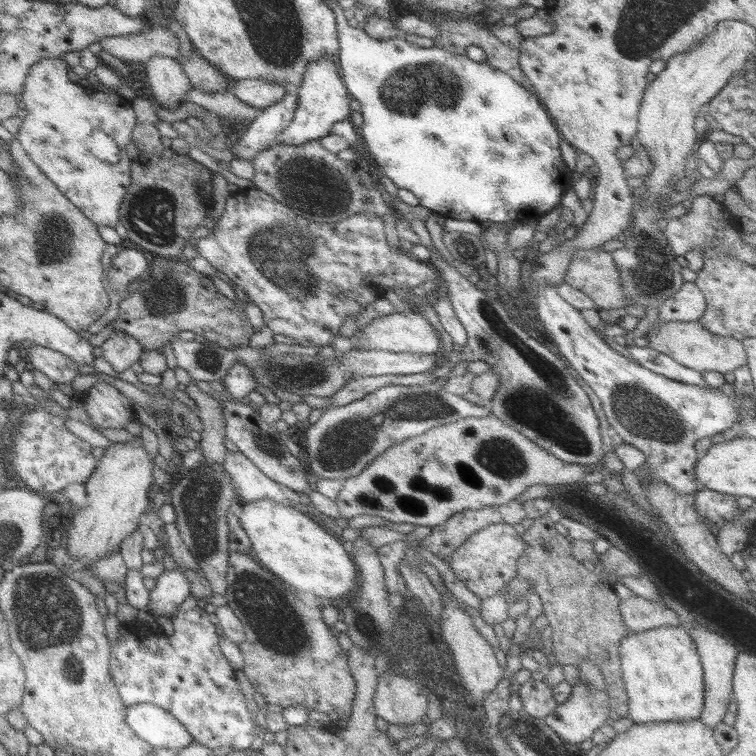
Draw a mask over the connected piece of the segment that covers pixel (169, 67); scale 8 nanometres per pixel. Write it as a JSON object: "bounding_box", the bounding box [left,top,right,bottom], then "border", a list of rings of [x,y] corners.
{"bounding_box":[143,56,193,110],"border":[[[153,56],[143,66],[146,68],[146,79],[155,106],[175,110],[184,102],[184,96],[193,89],[176,59]]]}

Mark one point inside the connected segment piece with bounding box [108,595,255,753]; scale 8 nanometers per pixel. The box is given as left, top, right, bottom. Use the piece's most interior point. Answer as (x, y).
(184, 673)

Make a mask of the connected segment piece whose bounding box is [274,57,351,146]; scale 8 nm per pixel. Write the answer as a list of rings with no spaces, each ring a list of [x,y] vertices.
[[[329,57],[317,59],[305,67],[300,84],[296,91],[296,107],[289,124],[274,138],[274,143],[287,146],[299,146],[312,140],[318,140],[328,134],[329,129],[340,120],[349,119],[349,96],[343,86],[336,63]]]

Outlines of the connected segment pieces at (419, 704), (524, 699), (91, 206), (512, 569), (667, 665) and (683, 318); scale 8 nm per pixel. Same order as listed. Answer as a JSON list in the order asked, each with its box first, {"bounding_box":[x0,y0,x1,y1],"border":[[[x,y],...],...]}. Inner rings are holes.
[{"bounding_box":[372,672,426,728],"border":[[[387,672],[376,681],[372,707],[377,717],[400,728],[420,723],[421,716],[426,714],[426,700],[420,683]]]},{"bounding_box":[516,678,556,719],"border":[[[530,678],[519,685],[516,693],[522,711],[531,718],[542,719],[555,708],[556,702],[552,697],[551,688],[543,681],[535,681]]]},{"bounding_box":[15,58,136,228],"border":[[[61,58],[40,60],[31,66],[23,83],[21,102],[25,116],[15,135],[17,142],[26,152],[29,160],[72,202],[96,227],[113,228],[119,220],[118,206],[130,183],[131,160],[125,153],[125,146],[131,142],[131,133],[136,125],[136,116],[131,105],[116,93],[87,89],[67,79],[69,67]],[[93,131],[103,131],[112,138],[120,150],[120,160],[115,164],[105,164],[89,152],[89,138]]]},{"bounding_box":[445,524,523,601],"border":[[[490,524],[471,534],[448,556],[445,562],[465,588],[481,601],[503,590],[516,576],[516,562],[523,550],[520,534],[508,524]]]},{"bounding_box":[618,626,703,724],"border":[[[681,626],[629,632],[620,640],[618,655],[626,694],[626,718],[634,724],[698,718],[703,704],[702,668],[696,646]]]},{"bounding_box":[656,282,706,322],"border":[[[683,282],[679,291],[673,296],[667,297],[657,307],[658,319],[656,322],[698,322],[706,307],[701,292],[694,283]]]}]

